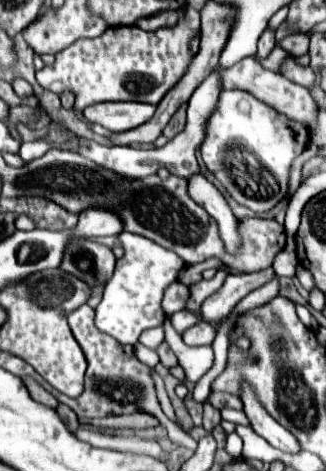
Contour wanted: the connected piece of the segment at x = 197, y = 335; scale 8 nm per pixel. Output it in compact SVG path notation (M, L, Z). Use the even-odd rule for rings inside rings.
M204 321L188 327L182 333L182 339L184 339L186 345L212 345L214 337L216 337L216 331L208 323L204 323Z

